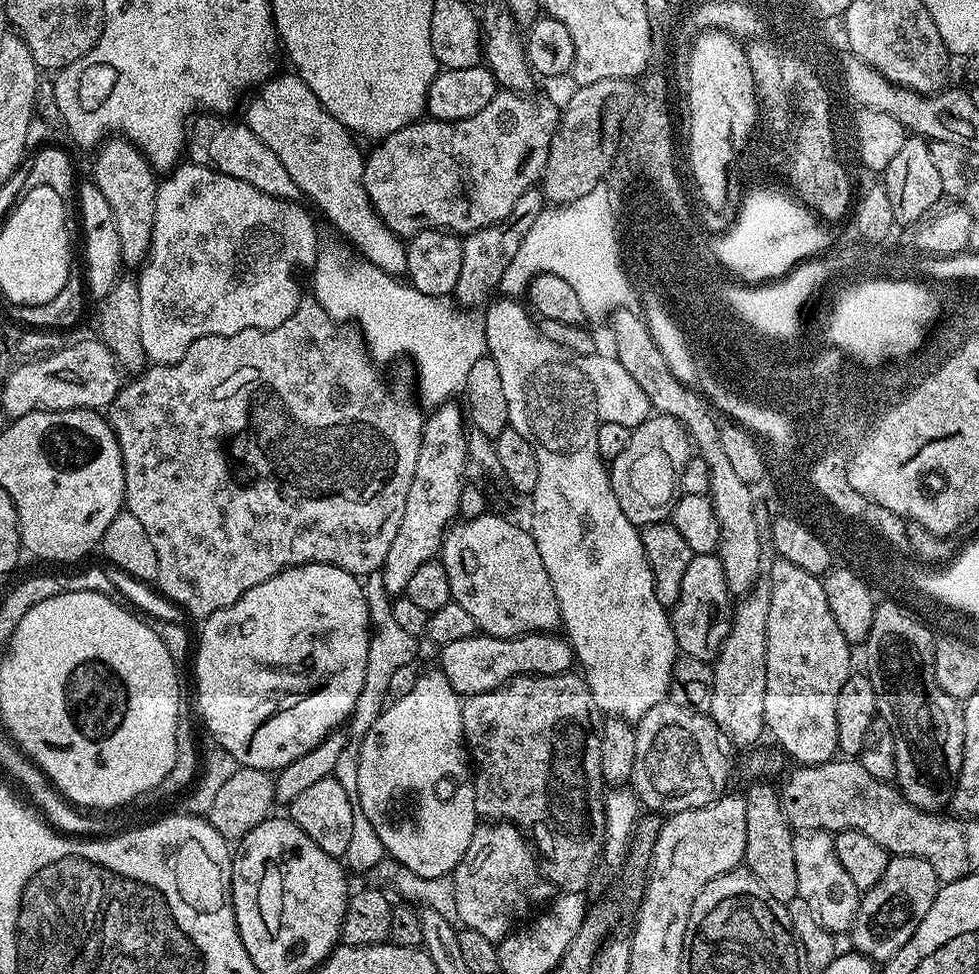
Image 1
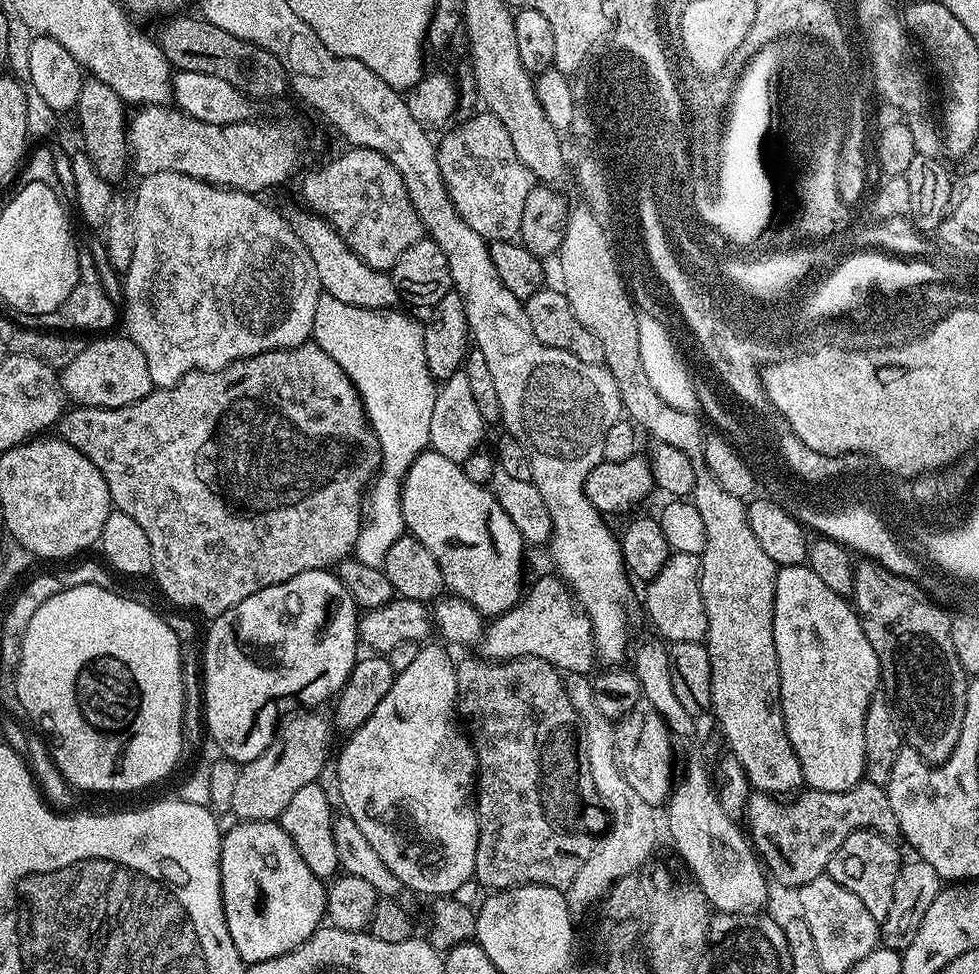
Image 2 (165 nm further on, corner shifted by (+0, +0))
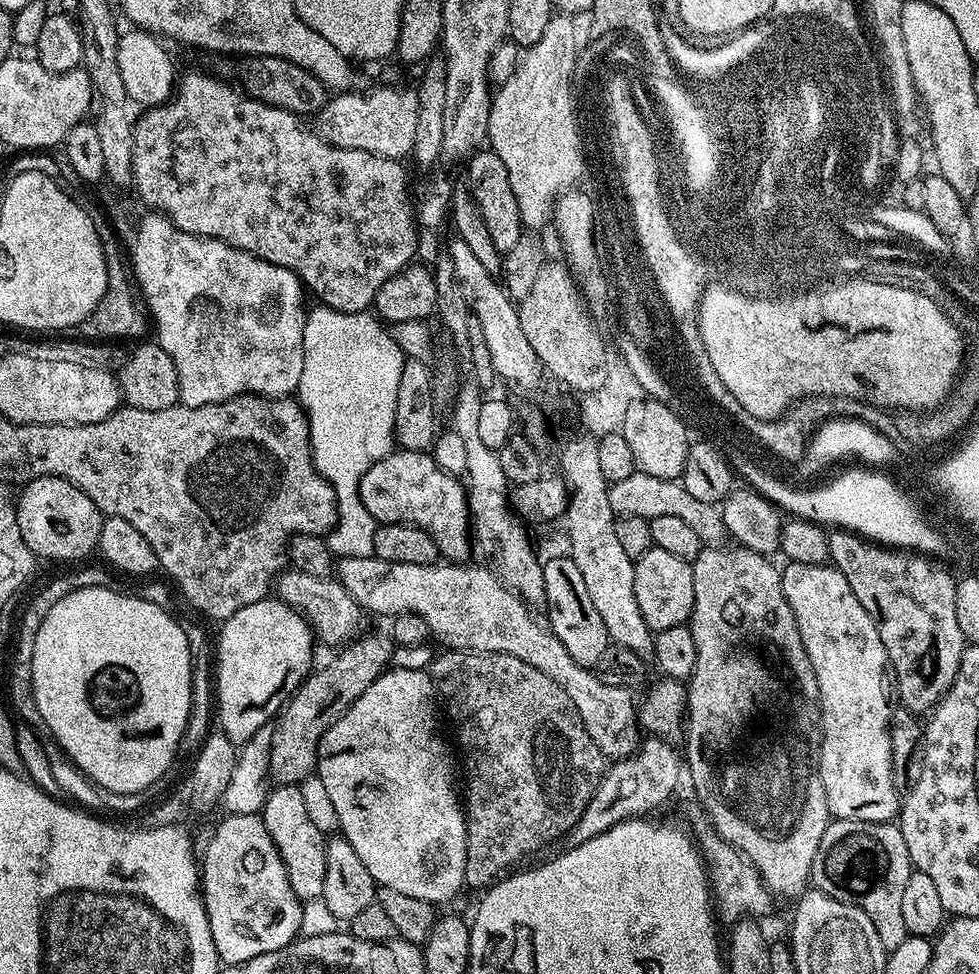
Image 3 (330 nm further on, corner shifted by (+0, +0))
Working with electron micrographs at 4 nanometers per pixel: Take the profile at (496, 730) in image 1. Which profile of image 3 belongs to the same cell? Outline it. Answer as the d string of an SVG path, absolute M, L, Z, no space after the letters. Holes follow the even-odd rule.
M444 650L441 653L433 659L430 675L456 727L456 740L464 755L462 772L468 775L464 882L469 889L484 890L494 878L516 866L511 864L518 863L523 856L554 843L559 836L567 837L600 784L600 777L606 771L606 757L594 746L594 738L586 734L586 726L582 726L582 718L566 690L562 690L558 681L542 674L542 670L522 662L522 658L501 652Z

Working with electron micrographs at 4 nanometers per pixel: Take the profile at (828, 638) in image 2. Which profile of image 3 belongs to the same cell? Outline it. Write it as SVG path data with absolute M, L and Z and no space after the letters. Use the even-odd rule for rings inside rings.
M826 564L783 565L782 594L794 610L798 622L798 632L802 634L802 646L810 658L810 666L816 675L816 685L820 691L818 697L818 759L820 777L826 790L828 811L837 820L857 820L858 822L882 822L897 819L902 803L901 793L896 793L898 777L892 770L892 747L888 723L892 721L894 704L888 701L890 696L890 665L886 646L878 634L876 617L858 602L850 582L842 578L837 568Z

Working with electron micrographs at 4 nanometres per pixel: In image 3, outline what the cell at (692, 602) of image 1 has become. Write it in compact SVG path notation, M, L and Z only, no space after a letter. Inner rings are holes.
M655 546L646 550L646 554L634 560L634 596L638 598L638 610L642 610L646 626L653 633L670 630L670 626L688 624L694 610L694 574L691 563Z

